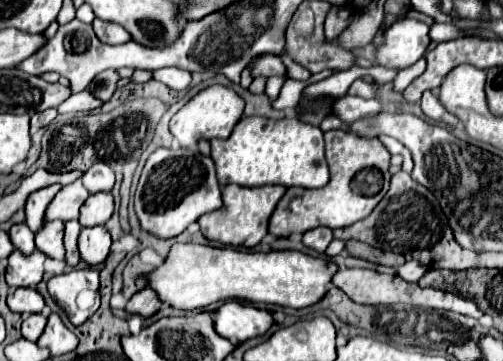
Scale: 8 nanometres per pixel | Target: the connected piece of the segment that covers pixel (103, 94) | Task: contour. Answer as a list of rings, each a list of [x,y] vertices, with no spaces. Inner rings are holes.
[[[106,69],[106,71],[102,71],[100,75],[96,75],[96,77],[92,79],[88,91],[90,91],[94,97],[98,97],[100,101],[106,103],[106,101],[110,101],[112,95],[116,93],[116,89],[118,89],[118,81],[120,81],[118,71],[114,71],[114,69]]]

